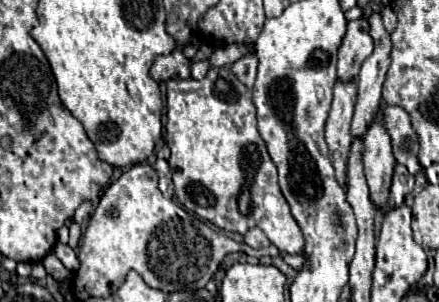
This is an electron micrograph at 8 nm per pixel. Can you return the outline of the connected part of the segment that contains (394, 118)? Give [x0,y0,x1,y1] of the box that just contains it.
[385,106,421,174]

